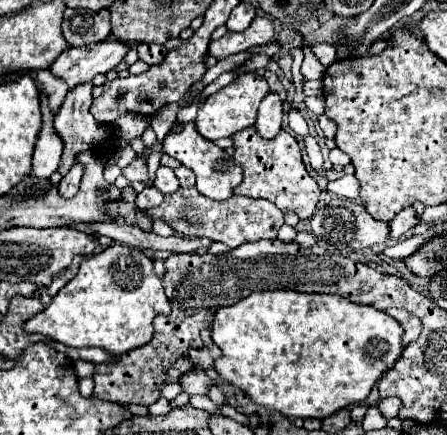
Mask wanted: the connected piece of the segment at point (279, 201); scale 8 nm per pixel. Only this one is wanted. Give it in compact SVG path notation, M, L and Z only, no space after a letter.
M248 127L244 131L238 131L238 135L234 135L232 139L234 139L234 151L236 151L234 159L244 167L244 181L240 183L240 187L234 189L236 195L244 195L252 199L268 199L282 213L294 211L300 219L310 219L314 215L314 209L322 191L318 183L308 175L302 163L300 147L290 133L280 131L274 139L266 141L258 137L254 127Z

